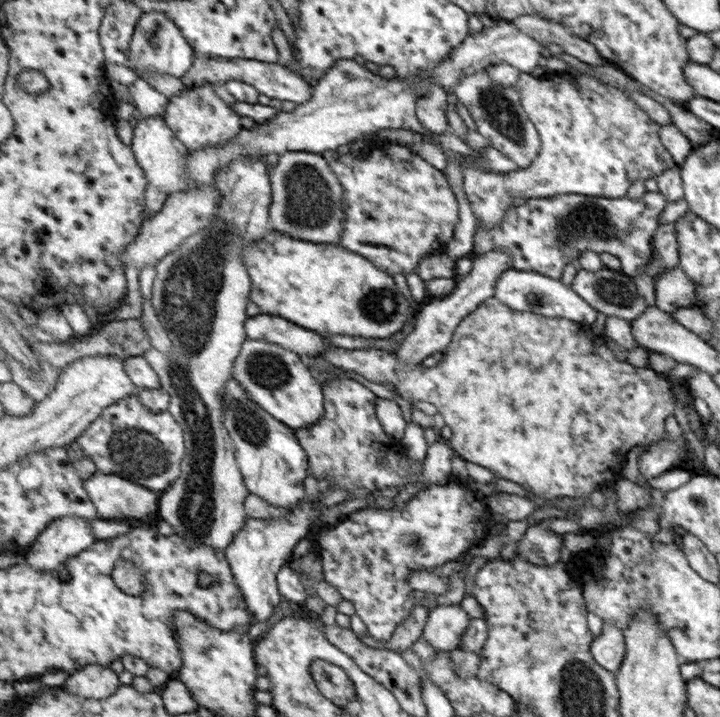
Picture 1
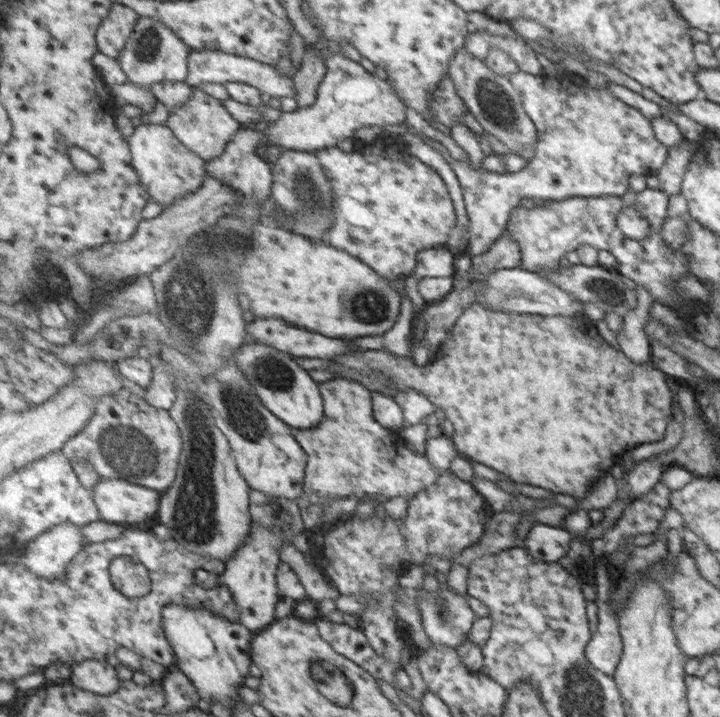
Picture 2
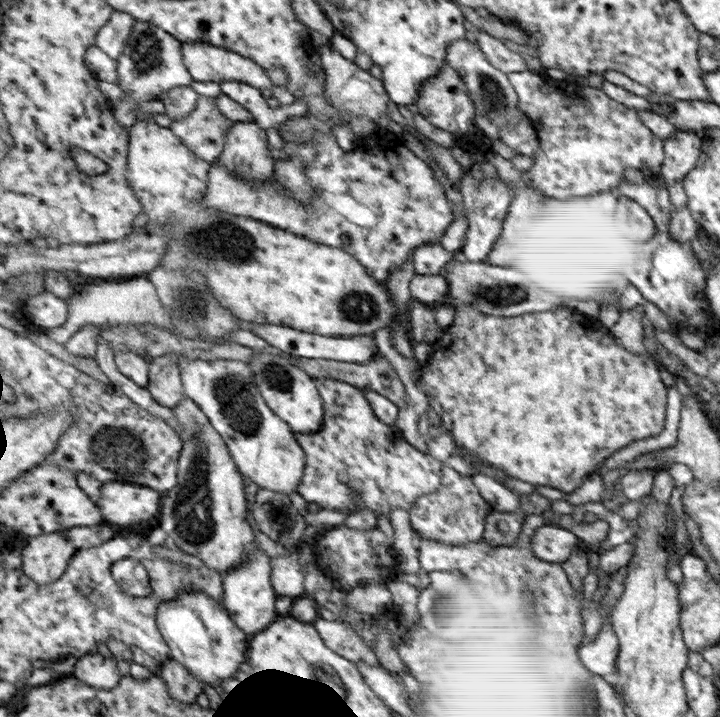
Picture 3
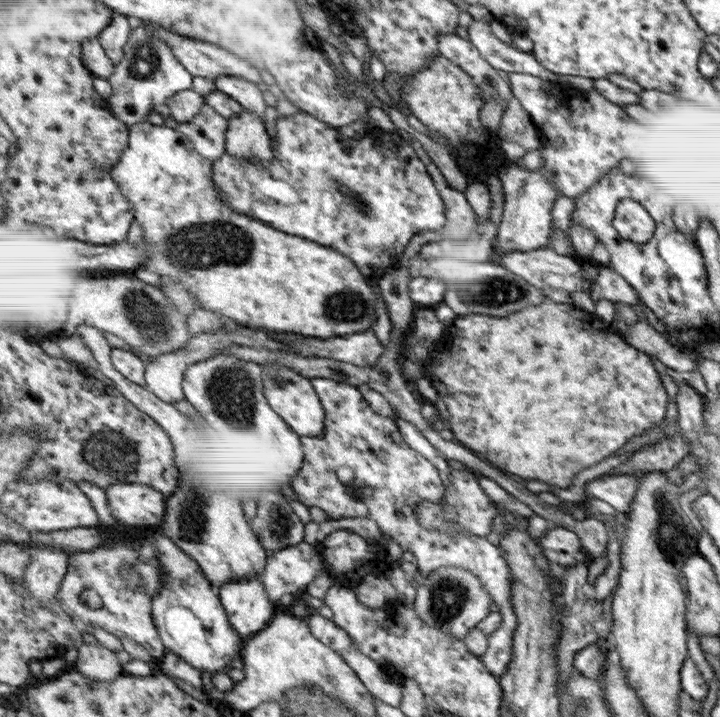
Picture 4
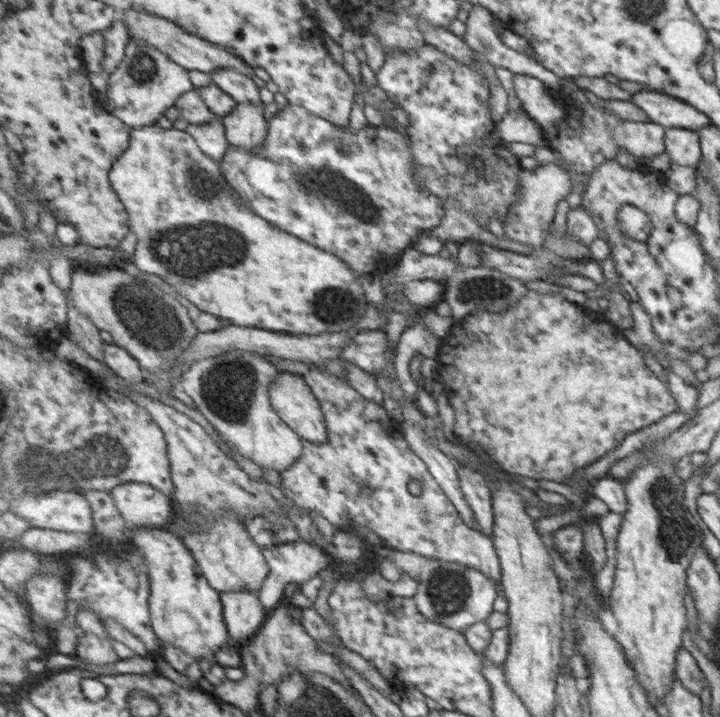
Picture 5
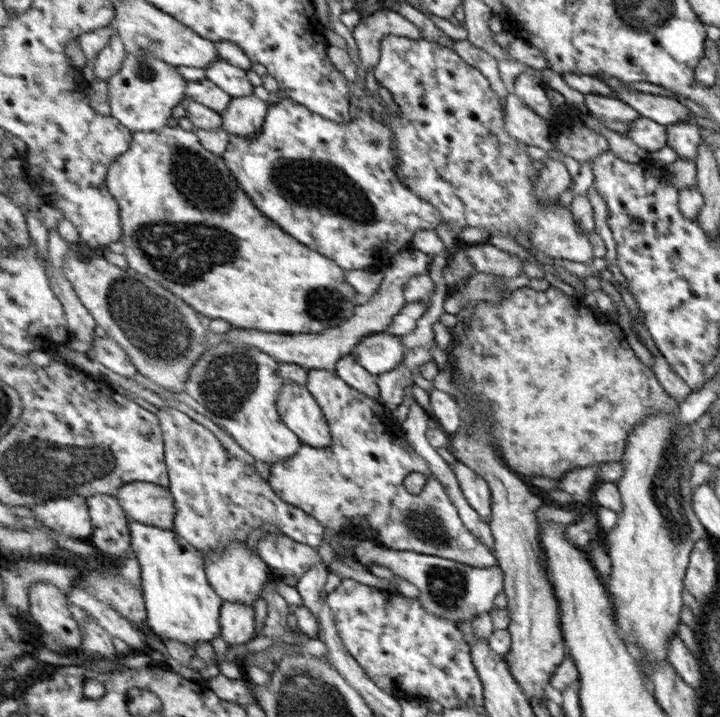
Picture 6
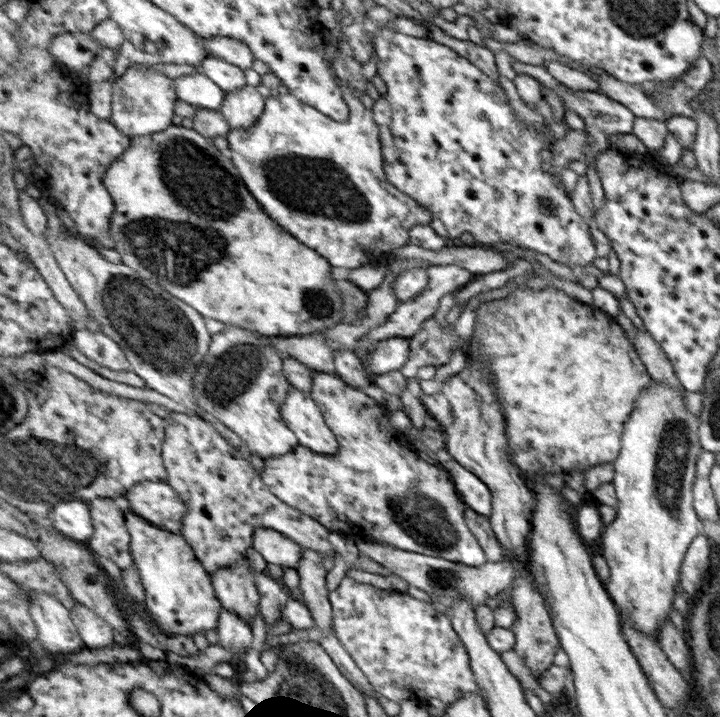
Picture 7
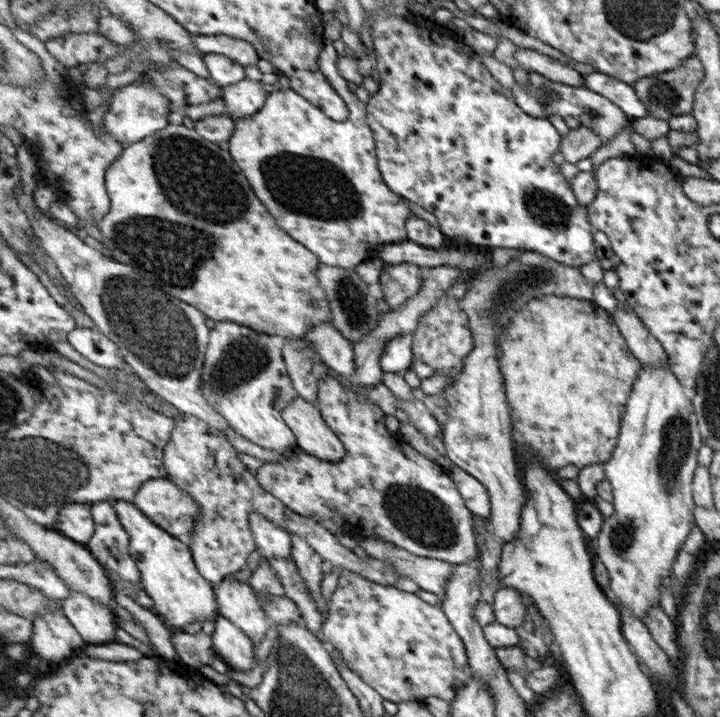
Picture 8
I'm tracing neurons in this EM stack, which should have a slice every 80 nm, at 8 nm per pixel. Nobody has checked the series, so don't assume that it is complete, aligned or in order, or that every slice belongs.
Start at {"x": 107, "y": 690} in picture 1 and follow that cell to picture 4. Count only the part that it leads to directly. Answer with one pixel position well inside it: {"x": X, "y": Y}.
{"x": 102, "y": 665}

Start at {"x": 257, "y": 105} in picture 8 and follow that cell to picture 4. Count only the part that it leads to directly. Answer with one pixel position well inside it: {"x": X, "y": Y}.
{"x": 248, "y": 137}

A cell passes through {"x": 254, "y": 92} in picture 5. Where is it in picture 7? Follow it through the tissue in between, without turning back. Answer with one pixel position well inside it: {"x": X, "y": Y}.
{"x": 230, "y": 77}

